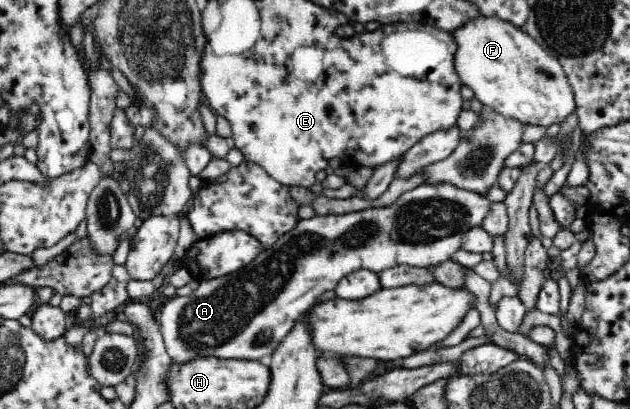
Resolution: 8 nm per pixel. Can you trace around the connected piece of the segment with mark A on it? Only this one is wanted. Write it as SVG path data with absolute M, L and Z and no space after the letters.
M421 183L415 189L406 191L401 194L401 197L389 205L389 207L371 207L369 209L362 209L361 211L354 211L343 215L319 215L315 214L313 217L300 219L293 229L284 233L273 245L261 250L257 257L244 265L236 272L229 273L216 278L201 279L197 289L188 296L181 297L175 295L170 299L159 303L158 318L161 326L161 335L165 342L165 347L172 361L177 365L187 364L198 358L215 357L219 360L265 360L268 361L274 350L279 345L279 342L293 329L293 324L301 317L303 312L306 312L315 301L322 299L333 292L340 279L348 276L349 273L360 269L369 269L369 271L379 273L382 269L393 267L394 265L407 264L413 267L426 268L427 266L437 265L442 261L447 261L453 254L460 249L461 237L469 231L472 227L479 227L482 225L483 219L489 213L489 205L492 199L485 195L479 195L473 191L466 189L459 189L449 183L439 183L439 185L431 185L430 183Z

